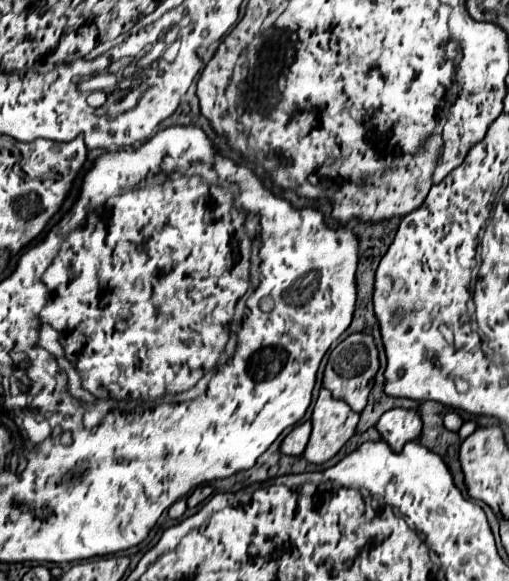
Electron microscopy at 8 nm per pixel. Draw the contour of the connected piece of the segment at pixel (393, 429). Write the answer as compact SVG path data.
M391 409L381 415L379 423L375 425L381 437L389 443L391 449L401 451L407 441L413 441L421 433L421 419L417 411L411 409Z

